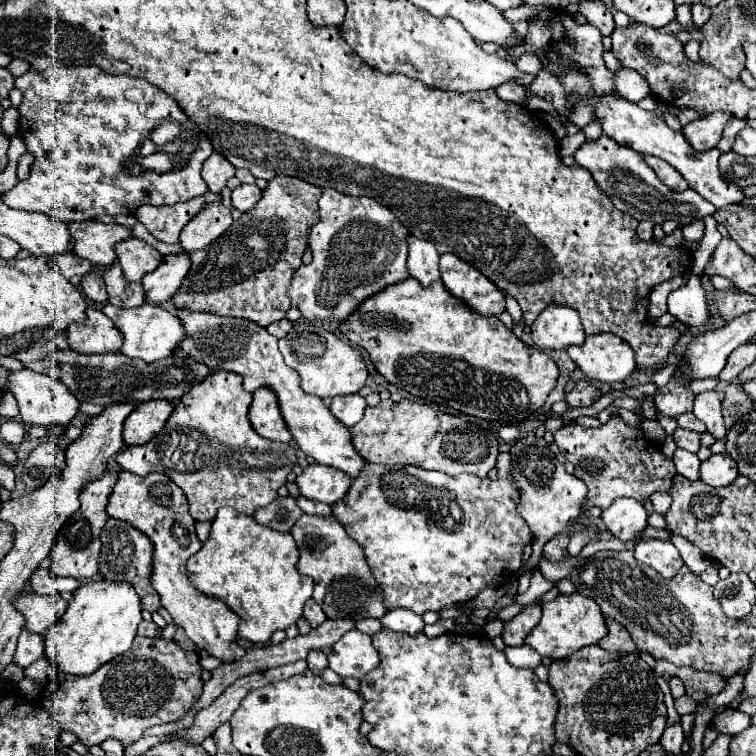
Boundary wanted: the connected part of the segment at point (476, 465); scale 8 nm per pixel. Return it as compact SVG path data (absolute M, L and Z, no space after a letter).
M385 400L375 408L365 408L363 418L349 428L355 450L367 460L377 464L411 464L425 470L441 470L449 476L463 472L485 478L495 466L499 454L497 428L501 424L481 418L463 418L439 412L427 404L411 400Z

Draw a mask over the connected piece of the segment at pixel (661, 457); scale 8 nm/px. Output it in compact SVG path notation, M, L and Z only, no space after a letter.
M611 416L609 422L601 424L599 428L583 428L575 422L565 424L563 428L559 428L555 432L555 442L559 444L559 450L567 456L567 460L575 466L575 476L581 478L587 486L585 510L589 510L593 506L601 509L609 508L613 504L613 500L621 498L621 496L631 496L639 502L645 502L653 492L659 492L659 490L669 492L669 488L673 486L673 476L677 474L673 460L661 452L661 446L647 440L641 426L631 426L631 424L623 422L621 416Z

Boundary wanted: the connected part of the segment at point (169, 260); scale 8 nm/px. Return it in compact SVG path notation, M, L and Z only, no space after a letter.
M189 252L165 254L163 264L159 264L153 272L143 278L145 298L151 304L163 304L169 300L179 288L189 272Z

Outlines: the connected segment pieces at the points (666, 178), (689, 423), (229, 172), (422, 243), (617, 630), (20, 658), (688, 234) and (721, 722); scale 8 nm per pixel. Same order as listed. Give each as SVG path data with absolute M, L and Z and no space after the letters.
M645 156L645 162L657 172L657 178L661 182L665 182L667 188L673 188L675 192L681 192L681 190L689 188L687 182L683 180L683 176L675 168L671 168L671 164L665 164L665 162L661 162L659 158L653 158L653 156Z
M693 412L677 416L677 422L679 422L679 426L681 426L681 428L687 428L687 430L693 430L693 432L697 432L697 434L703 434L703 432L707 432L705 424L701 424L701 422L699 422L699 420L697 420L697 418L693 416Z
M213 152L205 160L201 176L207 182L209 192L219 194L225 188L227 180L235 176L235 168L233 168L233 164L229 164L229 160L225 160L225 156L217 156L217 152Z
M411 234L407 236L407 244L409 244L409 256L407 256L409 274L423 286L439 280L441 278L439 252L433 248L433 244L429 240L421 240Z
M605 618L605 624L607 624L607 636L601 640L601 648L603 650L609 650L609 652L635 652L635 644L633 640L629 638L629 632L625 632L625 628L621 624L617 624L615 620L609 620Z
M23 628L19 642L17 642L17 650L13 656L13 664L19 668L27 668L31 666L35 660L39 660L45 652L45 640L41 634L31 634L27 628Z
M693 220L693 224L687 224L681 230L683 230L683 238L687 242L699 242L703 238L705 224L703 224L703 220Z
M727 708L727 710L719 712L719 714L715 714L709 726L711 726L713 730L721 732L721 734L737 736L737 734L741 734L749 724L751 724L751 720L749 720L747 714L743 714L743 712L739 712L739 710Z

